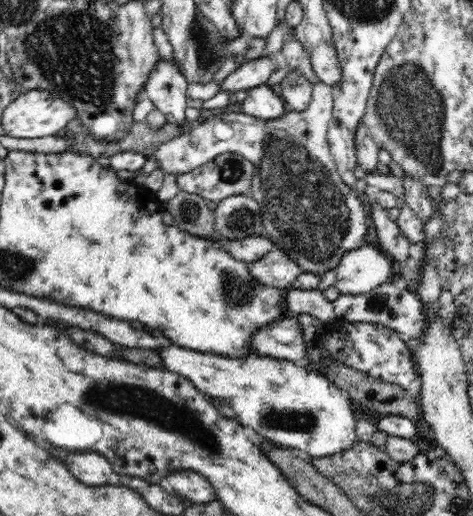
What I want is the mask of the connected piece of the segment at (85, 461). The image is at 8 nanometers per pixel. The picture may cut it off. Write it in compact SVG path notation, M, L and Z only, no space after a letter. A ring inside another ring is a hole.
M71 451L63 462L75 479L88 486L121 486L119 475L113 472L107 458L97 452Z

